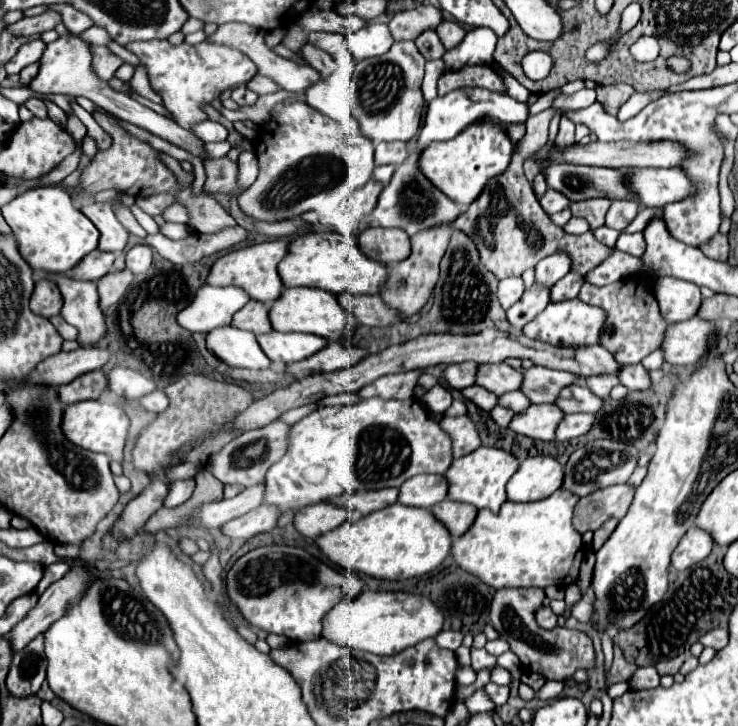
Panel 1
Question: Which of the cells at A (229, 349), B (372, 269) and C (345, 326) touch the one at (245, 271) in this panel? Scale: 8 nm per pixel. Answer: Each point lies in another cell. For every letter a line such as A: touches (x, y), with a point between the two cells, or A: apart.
A: apart
B: touches (278, 264)
C: touches (277, 297)

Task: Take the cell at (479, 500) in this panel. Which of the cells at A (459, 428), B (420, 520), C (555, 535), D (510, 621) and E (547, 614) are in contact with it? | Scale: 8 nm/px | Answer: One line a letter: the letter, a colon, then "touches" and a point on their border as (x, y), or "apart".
A: touches (468, 453)
B: apart
C: touches (491, 509)
D: apart
E: apart

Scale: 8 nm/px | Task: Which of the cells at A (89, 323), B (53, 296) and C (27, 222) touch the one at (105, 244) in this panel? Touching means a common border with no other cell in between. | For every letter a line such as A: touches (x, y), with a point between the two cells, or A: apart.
A: apart
B: apart
C: touches (92, 223)

